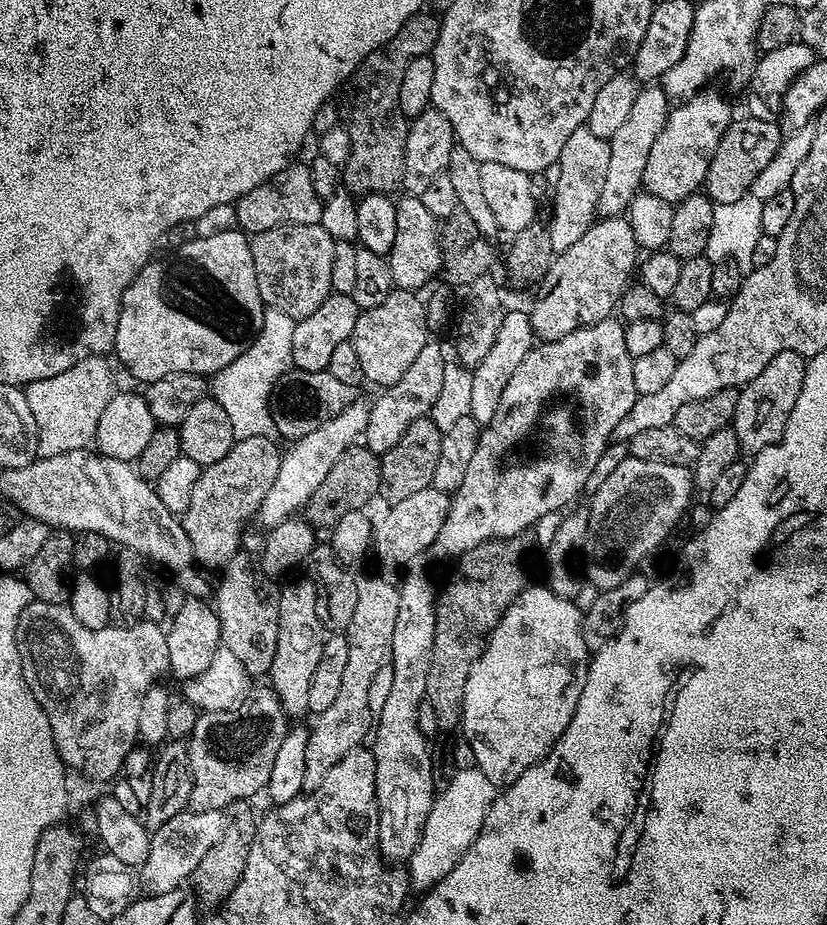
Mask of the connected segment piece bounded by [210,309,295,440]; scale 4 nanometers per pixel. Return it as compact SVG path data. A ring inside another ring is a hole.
M267 309L265 313L258 324L259 332L252 338L247 350L230 366L216 373L210 384L213 399L217 400L226 412L236 440L267 435L271 421L268 404L272 393L286 374L285 370L291 367L290 349L295 321L281 311Z

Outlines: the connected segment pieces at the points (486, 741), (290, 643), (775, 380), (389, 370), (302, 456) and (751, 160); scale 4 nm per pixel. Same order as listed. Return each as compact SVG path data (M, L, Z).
M547 586L525 587L505 610L496 629L489 632L483 654L472 664L470 678L466 678L462 736L472 747L479 775L493 786L513 784L527 768L539 764L574 718L590 659L590 649L582 638L582 612L576 606L555 596Z
M301 578L297 584L288 584L284 589L279 589L276 597L278 602L278 646L274 646L274 662L270 673L271 691L276 693L285 717L309 715L308 703L310 702L310 681L314 679L314 670L318 667L318 658L322 658L322 646L325 637L320 636L322 625L316 609L316 587L311 580Z
M783 352L774 358L750 383L739 389L740 397L732 415L731 430L737 436L737 446L741 453L749 457L758 455L762 450L779 444L786 430L786 422L790 418L790 410L794 410L794 402L798 402L798 393L802 391L802 378L806 378L808 365L805 357L793 352Z
M393 287L390 294L386 294L383 302L378 302L378 306L363 309L357 315L354 322L354 330L352 331L351 345L354 354L358 358L358 366L360 367L360 375L366 381L372 384L380 384L381 389L386 389L394 382L398 382L398 378L402 378L402 374L406 374L406 369L414 363L414 358L422 351L422 346L430 343L430 329L427 324L427 314L425 312L425 301L419 300L415 291L406 288Z
M349 403L348 407L342 410L342 414L330 418L330 422L322 422L318 430L306 434L306 438L295 441L289 447L292 449L281 455L278 474L274 477L266 498L262 498L262 506L258 513L261 529L267 530L278 526L283 520L293 519L303 509L308 503L310 494L314 494L314 490L322 486L326 474L330 474L334 462L338 462L338 458L342 458L342 454L363 437L368 421L368 410L367 403Z
M739 120L729 124L726 134L722 134L718 150L714 150L714 158L710 158L710 170L706 170L702 188L714 205L738 202L738 198L749 195L754 178L758 178L780 152L782 133L773 121L771 124L768 120Z

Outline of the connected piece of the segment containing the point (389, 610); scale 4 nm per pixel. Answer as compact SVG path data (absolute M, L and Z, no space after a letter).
M363 580L357 583L358 602L354 606L354 618L350 618L350 626L346 630L350 651L346 654L346 671L342 674L342 686L327 710L322 710L315 717L316 725L311 725L306 746L306 764L304 766L304 787L311 790L318 787L326 778L326 774L350 750L361 747L369 739L370 729L374 724L374 713L370 710L370 682L374 682L385 671L392 655L392 639L394 638L394 622L398 615L399 587L393 584L379 584L376 580Z

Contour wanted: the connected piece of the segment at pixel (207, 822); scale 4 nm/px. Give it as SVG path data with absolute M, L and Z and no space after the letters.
M185 810L179 816L170 818L157 832L151 833L148 841L148 857L143 868L139 869L138 880L152 896L168 896L180 883L191 881L194 870L202 858L222 835L222 827L212 814L197 814Z

